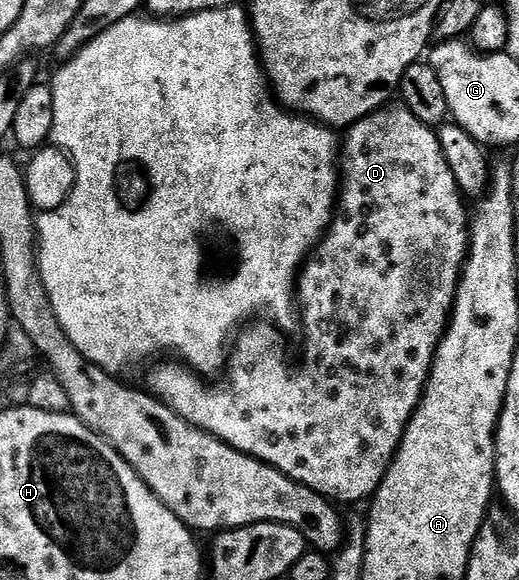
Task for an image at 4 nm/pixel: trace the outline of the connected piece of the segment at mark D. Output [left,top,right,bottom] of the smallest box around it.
[146,104,470,504]

